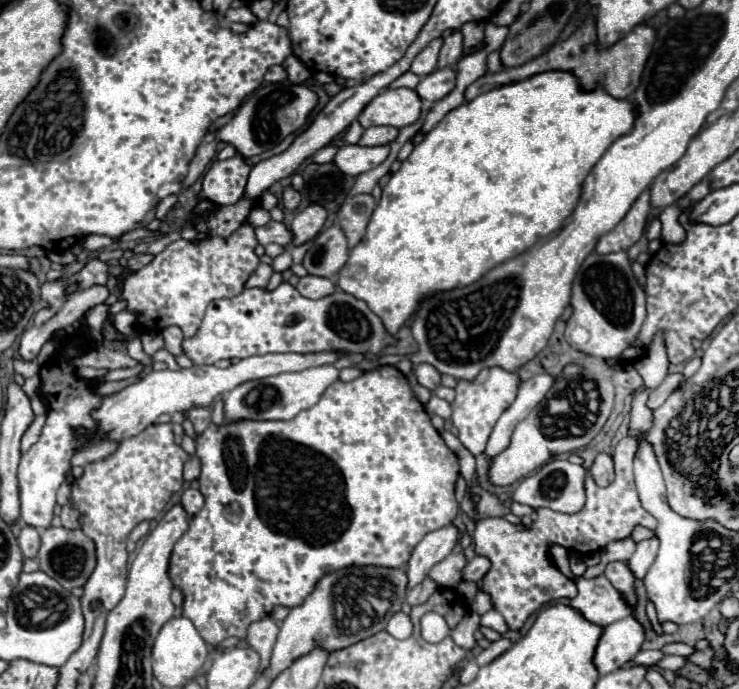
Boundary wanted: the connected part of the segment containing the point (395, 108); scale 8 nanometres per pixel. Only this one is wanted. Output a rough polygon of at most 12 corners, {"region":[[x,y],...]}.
{"region":[[386,88],[360,114],[362,128],[404,128],[420,118],[420,96]]}

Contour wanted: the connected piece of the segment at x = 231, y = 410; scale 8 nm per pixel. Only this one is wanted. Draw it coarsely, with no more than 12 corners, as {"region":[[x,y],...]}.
{"region":[[328,366],[250,380],[224,396],[228,422],[290,420],[338,380]]}

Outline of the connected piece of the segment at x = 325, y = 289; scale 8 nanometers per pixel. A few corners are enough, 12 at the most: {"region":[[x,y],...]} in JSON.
{"region":[[300,278],[296,290],[306,298],[324,298],[336,290],[332,278]]}

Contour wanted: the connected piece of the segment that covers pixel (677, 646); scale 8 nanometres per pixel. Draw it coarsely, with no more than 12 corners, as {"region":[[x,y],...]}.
{"region":[[672,642],[662,648],[664,654],[690,656],[694,648],[682,642]]}

